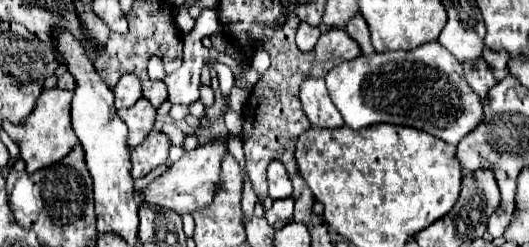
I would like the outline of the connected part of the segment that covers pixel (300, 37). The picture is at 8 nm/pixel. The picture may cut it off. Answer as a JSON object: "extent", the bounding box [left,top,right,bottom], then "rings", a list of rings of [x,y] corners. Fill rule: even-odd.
{"extent":[296,22,322,52],"rings":[[[300,22],[298,32],[296,32],[296,44],[298,44],[298,48],[304,50],[304,52],[312,50],[312,48],[316,46],[320,34],[322,34],[322,32],[320,32],[318,26],[310,26],[310,24],[306,24],[306,22]]]}

